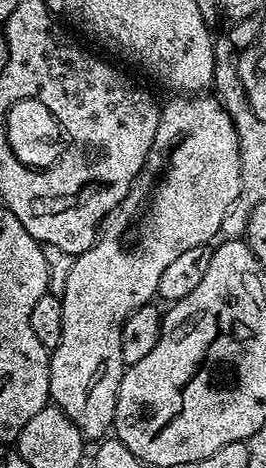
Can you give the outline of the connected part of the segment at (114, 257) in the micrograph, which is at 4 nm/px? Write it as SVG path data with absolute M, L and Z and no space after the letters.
M174 95L171 98L167 105L163 104L161 106L158 114L158 126L156 127L156 139L152 139L148 159L136 175L128 195L124 195L121 203L106 218L92 248L77 254L71 260L74 262L71 263L70 270L66 273L66 282L63 283L62 289L60 288L62 306L64 307L64 327L60 331L60 343L52 350L50 355L50 399L60 411L64 411L64 415L68 415L68 419L72 419L72 423L86 439L90 439L90 437L94 437L93 439L105 438L111 432L114 424L116 395L120 391L120 383L124 372L122 356L120 355L120 331L124 327L126 317L132 315L132 311L151 304L158 297L160 275L164 275L164 270L182 252L188 251L191 247L210 245L215 240L213 237L221 231L222 220L225 219L226 212L233 207L234 203L236 204L241 195L240 151L238 150L236 127L233 126L233 120L222 102L214 95Z

